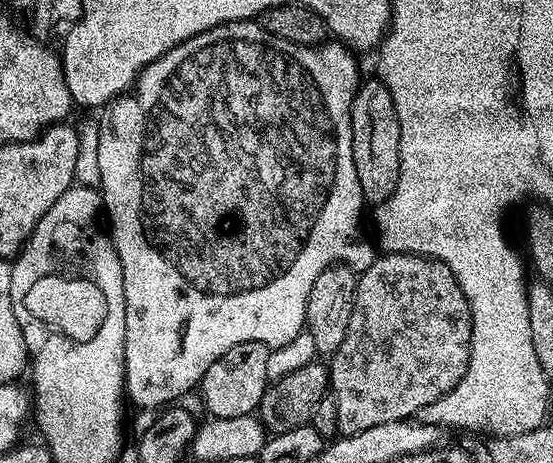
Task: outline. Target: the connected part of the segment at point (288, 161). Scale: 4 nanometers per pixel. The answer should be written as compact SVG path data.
M249 20L246 22L227 22L221 26L210 28L193 38L187 38L182 44L170 48L158 60L154 60L140 71L135 86L126 94L120 95L109 102L103 111L104 118L99 119L100 131L98 132L98 172L100 173L99 189L102 191L102 206L106 211L106 222L110 227L110 237L116 246L118 260L122 264L122 288L124 289L124 307L126 308L126 336L124 337L124 389L127 401L133 402L136 408L164 408L177 400L183 399L189 392L195 391L200 385L202 376L206 376L206 368L218 360L218 356L226 356L234 344L243 342L261 342L270 348L275 348L294 340L305 329L305 318L307 316L307 297L320 273L328 266L337 264L348 266L355 272L363 272L370 268L370 264L378 257L373 243L364 239L360 231L360 213L366 209L364 193L358 184L358 172L354 168L354 148L352 147L352 129L350 128L350 112L352 101L360 88L362 75L360 66L356 63L357 55L349 47L339 40L328 40L319 46L299 46L290 40L282 40L266 28L262 28L259 21Z

